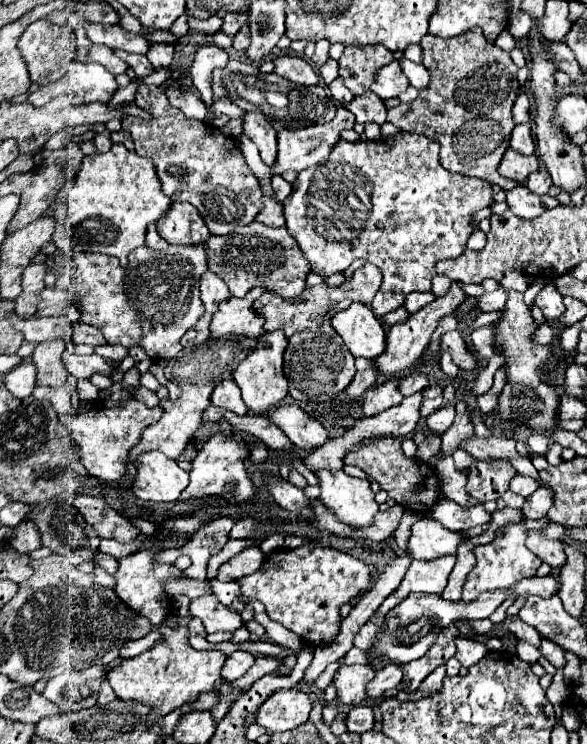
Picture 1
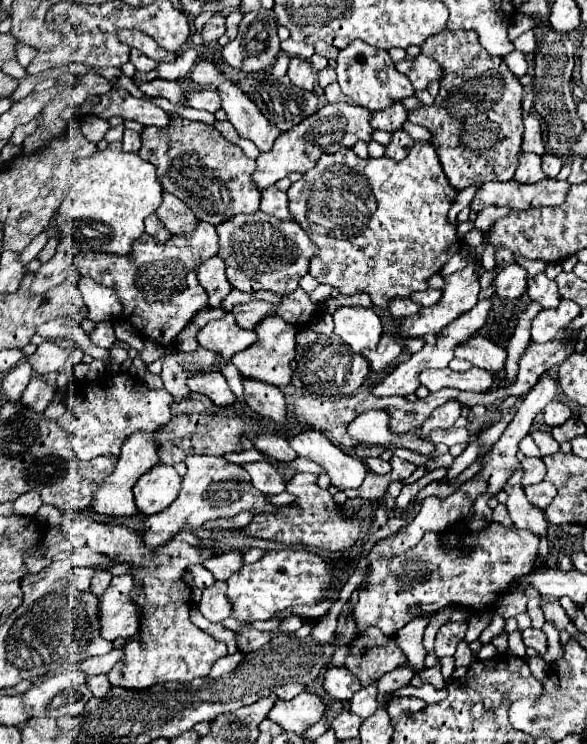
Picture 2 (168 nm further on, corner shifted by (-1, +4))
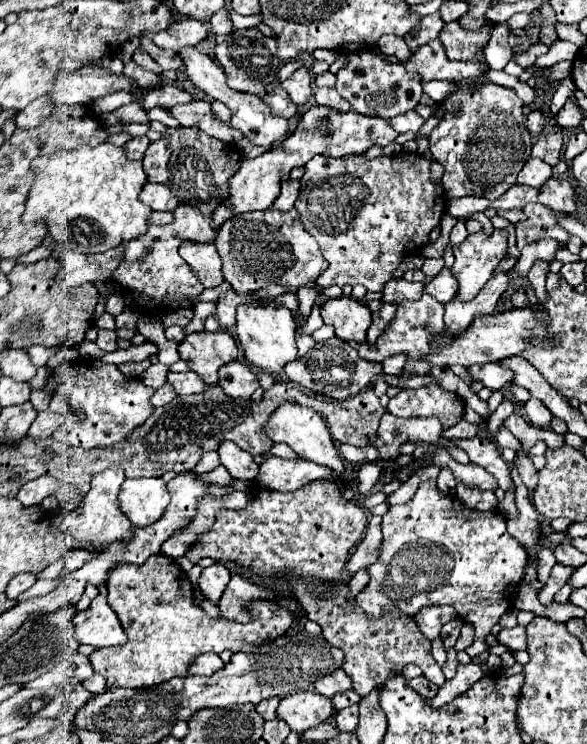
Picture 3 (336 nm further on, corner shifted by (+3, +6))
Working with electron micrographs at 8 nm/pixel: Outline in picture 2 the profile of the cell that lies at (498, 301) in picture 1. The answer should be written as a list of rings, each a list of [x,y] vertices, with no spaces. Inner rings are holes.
[[[513,264],[513,266],[509,266],[497,274],[497,278],[493,280],[493,286],[495,286],[497,298],[517,300],[525,292],[527,272],[519,264]]]

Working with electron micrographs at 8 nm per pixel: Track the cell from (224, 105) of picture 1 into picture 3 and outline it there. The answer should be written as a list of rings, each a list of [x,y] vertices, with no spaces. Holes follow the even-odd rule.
[[[163,84],[161,88],[155,88],[155,90],[149,90],[145,92],[143,100],[141,100],[141,108],[145,112],[149,112],[151,108],[155,106],[163,106],[163,108],[171,108],[175,104],[187,104],[191,102],[193,96],[185,90],[179,90],[177,86],[169,86],[169,84]]]

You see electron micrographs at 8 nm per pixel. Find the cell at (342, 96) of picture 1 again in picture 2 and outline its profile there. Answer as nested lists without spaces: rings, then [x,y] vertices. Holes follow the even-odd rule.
[[[333,82],[325,88],[325,96],[327,96],[327,102],[349,102],[349,98],[339,90],[337,82]]]

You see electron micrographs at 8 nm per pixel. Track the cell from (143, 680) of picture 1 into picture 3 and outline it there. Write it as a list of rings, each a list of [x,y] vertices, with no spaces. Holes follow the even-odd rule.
[[[163,554],[151,556],[143,566],[121,564],[111,572],[107,590],[107,602],[119,616],[129,638],[123,646],[99,648],[89,654],[93,670],[107,678],[109,688],[149,688],[175,676],[187,676],[187,668],[205,652],[253,652],[253,648],[285,636],[293,624],[293,614],[271,600],[249,602],[247,608],[251,608],[253,614],[249,622],[207,616],[205,610],[195,604],[193,586],[187,574],[173,558]]]

